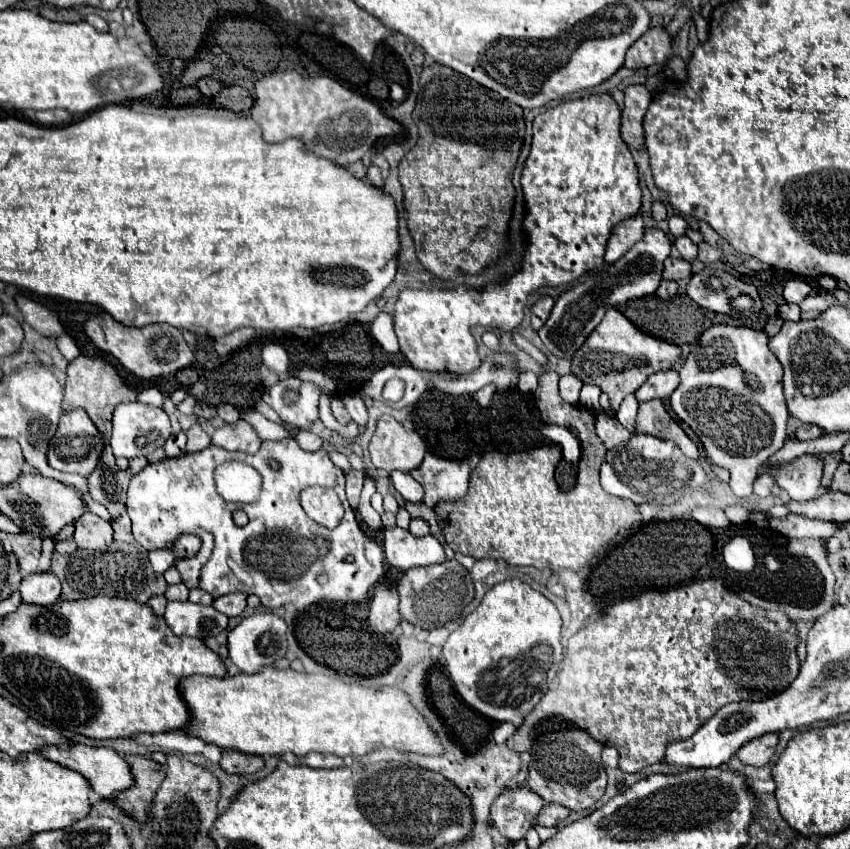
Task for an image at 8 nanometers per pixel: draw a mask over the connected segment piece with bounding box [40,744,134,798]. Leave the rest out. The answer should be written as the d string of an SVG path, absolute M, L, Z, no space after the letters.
M64 744L64 746L44 746L40 750L40 754L60 766L66 766L78 774L82 774L92 790L96 794L100 794L102 798L110 798L114 792L118 790L124 790L124 788L130 788L132 786L132 774L128 770L128 764L112 750L112 748L106 748L106 746L86 746L86 744Z

